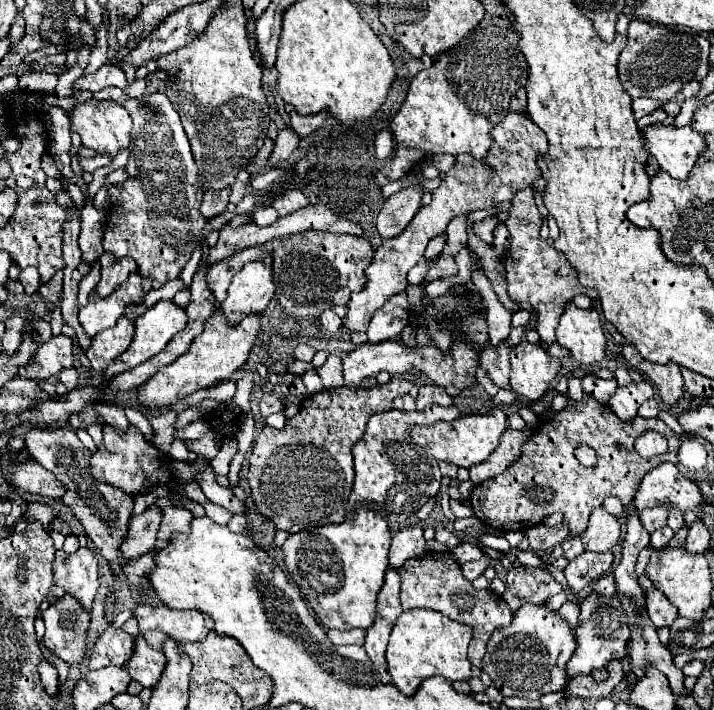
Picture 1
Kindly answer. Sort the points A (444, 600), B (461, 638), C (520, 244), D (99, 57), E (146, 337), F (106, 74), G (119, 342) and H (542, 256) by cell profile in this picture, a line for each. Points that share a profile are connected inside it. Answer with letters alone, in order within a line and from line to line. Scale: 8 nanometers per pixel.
A
B
C H
D
E
F
G

